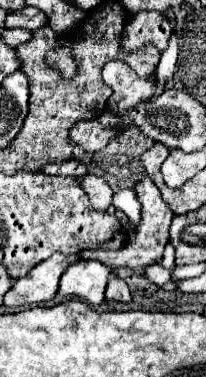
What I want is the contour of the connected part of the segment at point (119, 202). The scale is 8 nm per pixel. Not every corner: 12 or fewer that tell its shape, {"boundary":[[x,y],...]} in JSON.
{"boundary":[[131,188],[113,196],[133,224],[141,220],[141,204]]}

